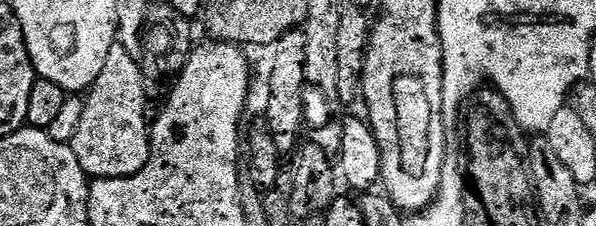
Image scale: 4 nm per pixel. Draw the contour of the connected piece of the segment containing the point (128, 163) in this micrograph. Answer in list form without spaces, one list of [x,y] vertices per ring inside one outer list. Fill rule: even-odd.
[[[115,44],[108,57],[108,63],[104,65],[104,71],[95,79],[93,85],[90,86],[88,92],[85,94],[85,105],[83,107],[83,118],[80,119],[79,129],[75,133],[72,142],[74,147],[74,154],[76,159],[80,159],[80,167],[84,167],[87,177],[91,179],[101,179],[103,177],[131,177],[139,173],[147,163],[150,162],[150,131],[151,126],[148,124],[148,117],[146,121],[146,85],[148,86],[147,78],[144,76],[144,69],[138,66],[139,58],[131,53],[129,49],[125,49],[120,44]]]

